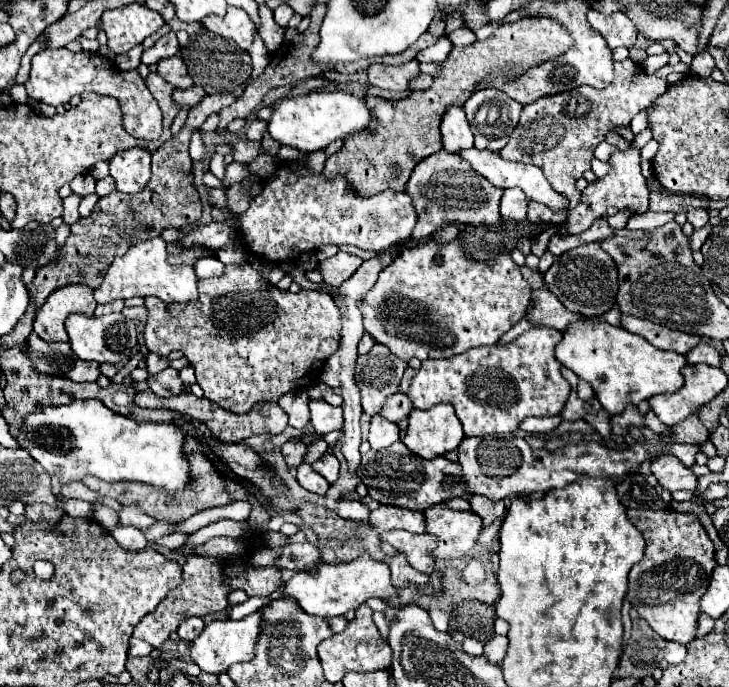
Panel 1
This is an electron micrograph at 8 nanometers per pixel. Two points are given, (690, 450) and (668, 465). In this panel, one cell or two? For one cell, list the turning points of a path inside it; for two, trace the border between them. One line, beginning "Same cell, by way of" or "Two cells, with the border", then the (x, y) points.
Two cells, with the border (659, 454), (662, 456), (674, 455), (675, 457), (677, 457), (677, 459), (680, 459), (683, 465), (686, 465), (690, 468)

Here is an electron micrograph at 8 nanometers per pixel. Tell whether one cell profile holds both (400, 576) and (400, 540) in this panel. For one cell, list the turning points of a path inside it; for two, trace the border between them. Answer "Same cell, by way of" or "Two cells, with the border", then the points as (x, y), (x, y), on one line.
Two cells, with the border (398, 552), (403, 553), (403, 556), (405, 556), (408, 563), (414, 569), (430, 576)

